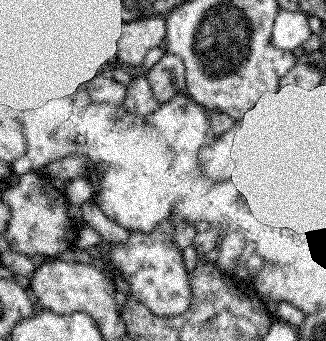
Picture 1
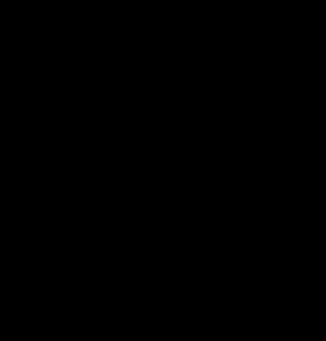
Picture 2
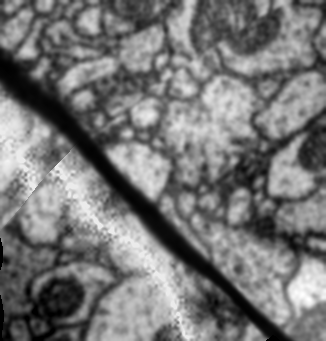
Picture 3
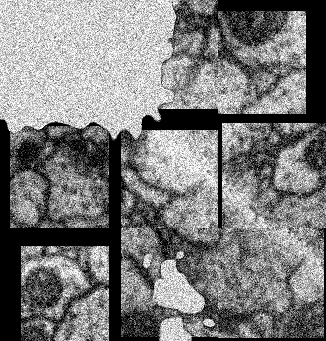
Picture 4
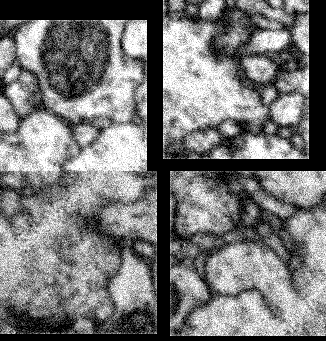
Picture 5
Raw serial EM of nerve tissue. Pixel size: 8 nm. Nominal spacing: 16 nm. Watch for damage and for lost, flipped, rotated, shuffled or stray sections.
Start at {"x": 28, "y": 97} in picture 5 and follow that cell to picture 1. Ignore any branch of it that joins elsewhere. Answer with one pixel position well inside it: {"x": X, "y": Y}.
{"x": 167, "y": 78}

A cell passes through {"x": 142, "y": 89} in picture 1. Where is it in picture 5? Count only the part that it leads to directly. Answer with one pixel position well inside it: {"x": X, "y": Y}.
{"x": 5, "y": 120}

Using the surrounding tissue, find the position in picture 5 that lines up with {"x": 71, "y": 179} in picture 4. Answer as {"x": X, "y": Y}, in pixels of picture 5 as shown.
{"x": 198, "y": 195}

